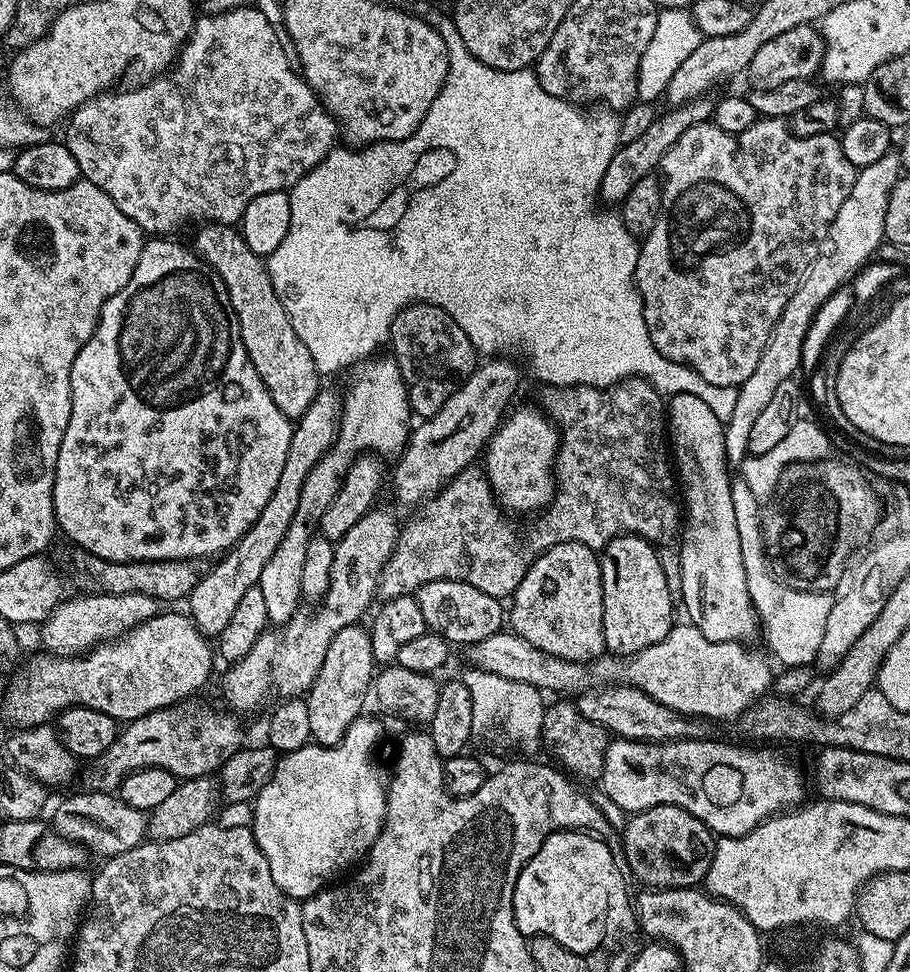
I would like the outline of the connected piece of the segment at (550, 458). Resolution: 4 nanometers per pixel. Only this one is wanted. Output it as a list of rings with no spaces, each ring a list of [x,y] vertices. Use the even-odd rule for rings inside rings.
[[[539,407],[515,408],[505,415],[496,433],[488,439],[482,453],[482,471],[488,477],[488,485],[501,509],[509,513],[536,514],[548,507],[556,492],[556,455],[560,449],[560,433]]]

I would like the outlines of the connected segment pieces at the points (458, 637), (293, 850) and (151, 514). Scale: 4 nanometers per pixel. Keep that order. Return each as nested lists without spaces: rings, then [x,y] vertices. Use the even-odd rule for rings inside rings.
[[[439,580],[426,582],[414,594],[419,609],[422,610],[425,629],[435,632],[437,636],[448,641],[449,645],[467,646],[482,642],[482,638],[490,638],[490,634],[501,631],[500,604],[497,597],[482,594],[474,586],[457,580]]]
[[[362,714],[350,726],[350,730],[346,730],[346,734],[336,744],[327,746],[309,742],[305,748],[299,748],[293,752],[285,752],[277,759],[276,769],[270,778],[270,782],[266,782],[266,786],[262,786],[262,790],[256,795],[252,804],[252,822],[251,830],[254,838],[258,842],[258,850],[262,850],[262,854],[266,854],[266,863],[270,866],[270,875],[274,877],[274,882],[278,882],[278,890],[282,890],[288,896],[293,896],[295,900],[309,900],[311,896],[315,896],[317,892],[324,891],[337,879],[335,878],[339,872],[347,870],[351,864],[359,865],[361,861],[367,857],[368,852],[372,848],[372,843],[378,838],[378,834],[384,825],[384,815],[388,809],[388,794],[386,791],[385,777],[380,777],[380,768],[376,765],[376,760],[372,755],[376,752],[376,743],[380,740],[380,724],[376,720],[371,720],[368,714]]]
[[[152,238],[145,243],[142,254],[138,258],[138,266],[134,266],[134,274],[118,294],[114,294],[104,304],[100,312],[100,320],[96,323],[94,334],[78,350],[78,358],[74,358],[74,366],[70,370],[70,390],[72,391],[72,405],[70,406],[70,422],[66,422],[66,434],[62,434],[62,446],[58,450],[58,466],[54,474],[54,510],[56,511],[56,523],[59,531],[65,532],[73,541],[75,547],[86,550],[103,560],[109,560],[115,564],[129,564],[130,562],[142,562],[143,560],[203,560],[205,558],[216,558],[228,551],[254,526],[258,514],[262,514],[262,506],[270,502],[270,494],[274,494],[274,486],[278,486],[278,478],[282,478],[282,466],[286,466],[286,450],[290,450],[290,438],[294,427],[293,421],[289,420],[278,406],[274,406],[274,398],[266,390],[262,378],[258,378],[258,370],[250,362],[246,354],[246,346],[242,346],[242,334],[238,330],[238,322],[234,310],[230,306],[230,298],[226,294],[226,286],[222,278],[217,276],[216,271],[204,260],[196,255],[191,247],[183,248],[175,244],[172,238]]]

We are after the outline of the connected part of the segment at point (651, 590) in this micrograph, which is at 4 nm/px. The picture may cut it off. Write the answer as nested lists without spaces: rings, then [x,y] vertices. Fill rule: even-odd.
[[[616,536],[599,553],[602,574],[602,622],[604,623],[604,646],[611,655],[627,658],[646,650],[666,638],[674,626],[672,620],[672,596],[674,590],[668,584],[668,572],[655,552],[653,545],[640,536]]]

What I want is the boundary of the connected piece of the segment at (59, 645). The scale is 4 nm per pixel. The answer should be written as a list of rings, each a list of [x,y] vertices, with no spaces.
[[[76,594],[76,597],[65,599],[48,615],[39,629],[40,640],[44,643],[43,651],[53,656],[78,656],[89,652],[97,644],[129,632],[142,622],[158,614],[158,601],[146,598],[146,594],[114,594],[113,596],[94,596]]]

